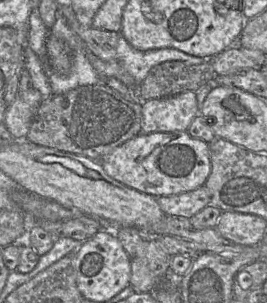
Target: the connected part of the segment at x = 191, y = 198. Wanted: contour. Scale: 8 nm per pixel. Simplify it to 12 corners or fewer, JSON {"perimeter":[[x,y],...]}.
{"perimeter":[[205,185],[157,197],[165,215],[191,218],[210,203]]}

